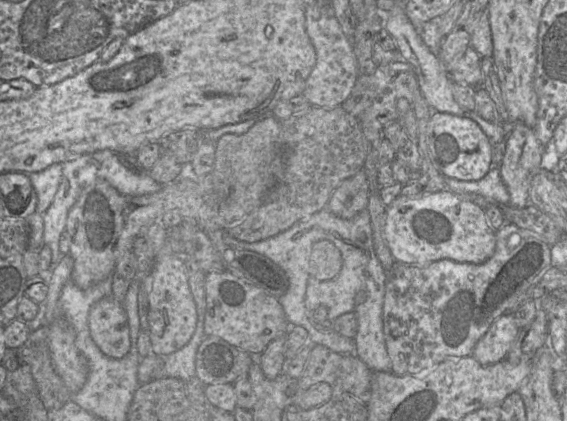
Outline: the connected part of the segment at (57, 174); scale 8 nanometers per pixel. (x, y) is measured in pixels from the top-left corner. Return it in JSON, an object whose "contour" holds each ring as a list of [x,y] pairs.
{"contour":[[[55,163],[43,171],[28,175],[38,198],[36,212],[43,215],[52,204],[61,184],[62,164]]]}

